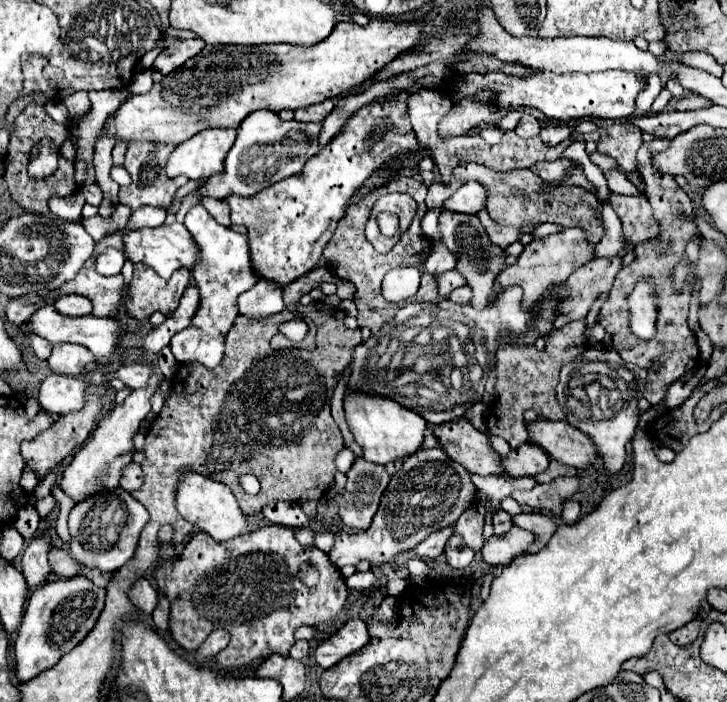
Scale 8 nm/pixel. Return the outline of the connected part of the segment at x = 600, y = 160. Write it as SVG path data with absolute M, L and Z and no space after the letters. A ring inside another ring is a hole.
M599 150L597 152L593 152L593 154L589 154L589 158L605 172L605 170L611 170L611 168L617 168L617 162L611 158L611 156L605 156L605 154L601 154Z

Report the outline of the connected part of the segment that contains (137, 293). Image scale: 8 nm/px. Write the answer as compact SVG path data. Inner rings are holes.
M137 264L125 300L125 314L141 324L149 320L153 312L171 314L177 308L183 290L189 286L191 276L191 271L182 267L173 272L169 280L163 280L145 264Z

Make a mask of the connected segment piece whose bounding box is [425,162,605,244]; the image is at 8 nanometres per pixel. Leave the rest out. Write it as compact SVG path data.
M475 162L459 164L457 168L453 168L449 184L433 182L429 186L427 200L425 200L427 208L439 208L461 184L465 184L469 180L477 180L489 188L487 212L489 212L491 220L497 224L507 224L507 226L519 228L519 226L539 226L539 224L551 222L561 228L581 228L581 230L585 230L589 244L597 244L605 234L603 222L601 222L601 202L597 200L595 194L591 194L589 190L585 190L581 186L561 186L561 188L553 188L553 192L541 192L539 188L541 188L543 180L539 176L533 176L533 172L529 168L497 172L497 170L485 168Z

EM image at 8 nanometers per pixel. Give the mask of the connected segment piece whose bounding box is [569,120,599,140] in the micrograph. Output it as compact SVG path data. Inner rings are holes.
M581 121L575 128L573 128L573 132L569 134L569 140L571 138L577 138L577 136L581 136L581 134L598 131L599 127L592 121Z

